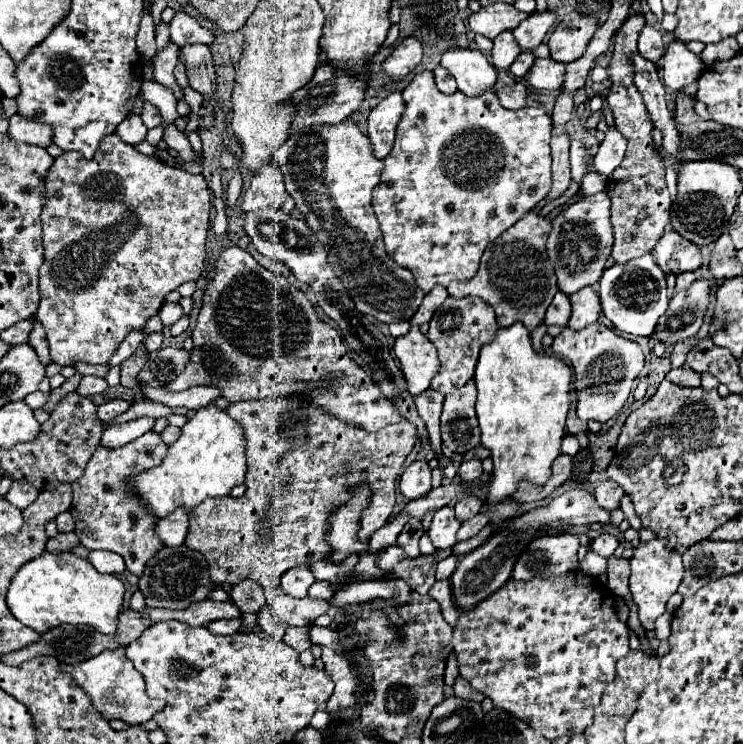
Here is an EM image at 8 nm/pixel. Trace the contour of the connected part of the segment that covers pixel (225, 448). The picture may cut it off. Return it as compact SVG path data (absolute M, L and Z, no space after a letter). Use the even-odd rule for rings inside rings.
M210 404L196 410L196 414L182 428L182 436L168 446L168 456L160 466L146 470L132 478L136 494L148 504L158 518L168 516L178 506L192 512L206 498L218 498L230 494L230 490L244 482L246 452L244 452L244 428L228 416L226 410Z

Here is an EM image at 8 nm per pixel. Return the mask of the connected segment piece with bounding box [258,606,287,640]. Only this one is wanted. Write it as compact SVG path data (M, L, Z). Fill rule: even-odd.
M264 606L258 614L258 626L263 632L268 632L270 636L274 636L276 640L282 640L284 638L284 632L287 628L285 624L278 624L274 618L272 618L271 611L268 610L268 606Z

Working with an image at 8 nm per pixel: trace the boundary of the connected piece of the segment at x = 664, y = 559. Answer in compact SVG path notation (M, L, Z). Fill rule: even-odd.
M656 538L652 542L640 542L640 546L634 548L634 558L630 560L630 566L632 566L630 592L638 606L638 618L646 630L654 630L656 618L666 612L666 602L682 582L684 576L682 558L678 556L678 552L674 552L662 540Z

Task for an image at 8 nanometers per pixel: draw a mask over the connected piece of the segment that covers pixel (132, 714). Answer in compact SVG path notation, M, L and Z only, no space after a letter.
M124 648L100 652L98 656L76 664L76 668L64 666L64 670L70 672L72 678L76 680L76 684L82 686L90 694L94 708L106 720L118 718L118 720L124 720L126 724L142 724L142 722L148 722L166 704L164 700L154 700L146 694L144 678L136 672L134 664L124 656Z

